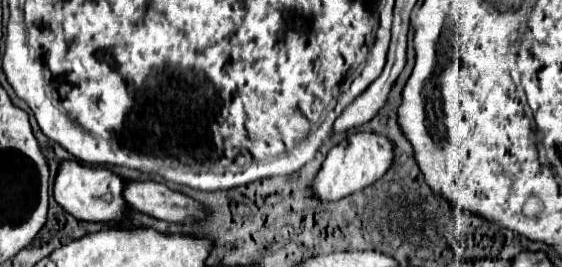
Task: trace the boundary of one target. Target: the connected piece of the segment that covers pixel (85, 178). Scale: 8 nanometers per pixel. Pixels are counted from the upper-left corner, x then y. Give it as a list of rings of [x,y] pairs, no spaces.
[[[62,160],[54,180],[54,200],[74,218],[84,222],[106,222],[120,224],[128,220],[126,202],[122,198],[122,178],[102,166],[86,166],[78,160]]]

